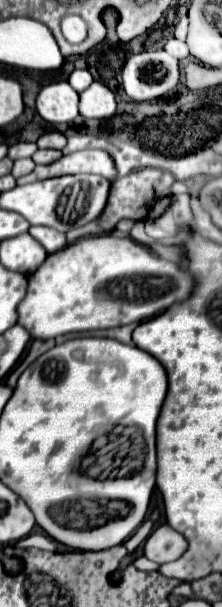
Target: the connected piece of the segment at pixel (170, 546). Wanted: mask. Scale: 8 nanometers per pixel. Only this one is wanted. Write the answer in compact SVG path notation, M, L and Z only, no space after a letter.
M169 524L159 526L145 542L145 556L157 564L167 564L187 552L187 540Z

